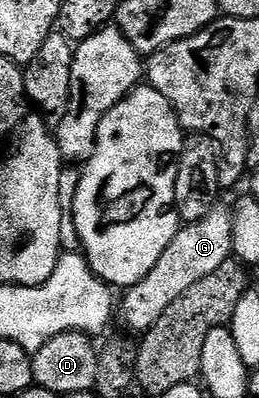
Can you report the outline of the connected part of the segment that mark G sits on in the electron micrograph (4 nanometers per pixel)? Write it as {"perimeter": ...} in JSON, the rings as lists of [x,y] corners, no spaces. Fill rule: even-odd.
{"perimeter":[[[214,207],[209,214],[198,221],[190,221],[182,224],[177,230],[175,239],[159,255],[159,263],[147,271],[147,275],[139,283],[135,283],[130,289],[124,290],[122,299],[119,301],[119,317],[125,320],[125,325],[129,329],[134,329],[137,335],[144,334],[152,329],[153,324],[183,295],[183,291],[188,291],[213,272],[219,271],[223,263],[227,263],[234,256],[232,245],[232,212],[228,208]]]}

